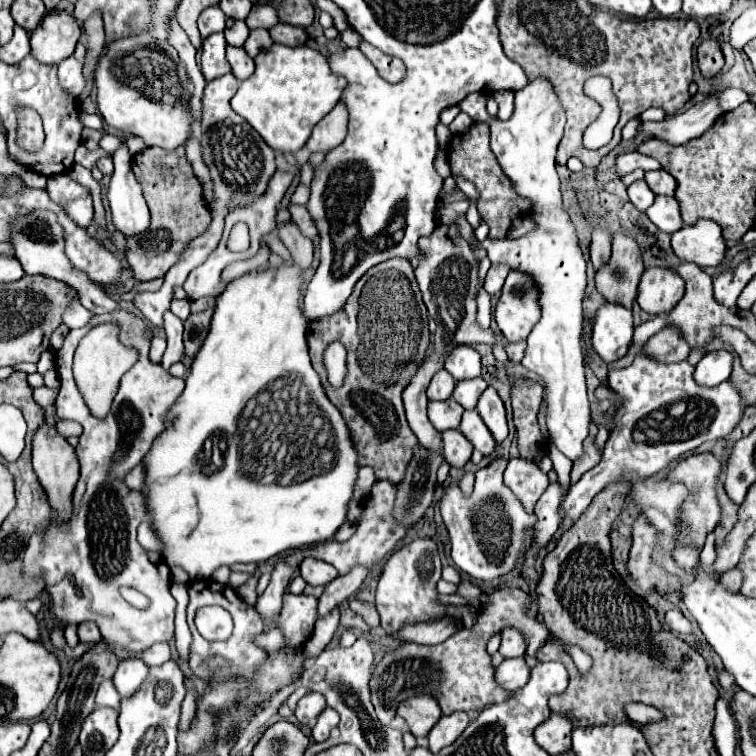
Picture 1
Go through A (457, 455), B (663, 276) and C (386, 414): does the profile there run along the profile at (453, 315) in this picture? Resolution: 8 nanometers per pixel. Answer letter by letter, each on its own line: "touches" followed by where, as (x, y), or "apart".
A: touches (441, 443)
B: apart
C: touches (403, 402)

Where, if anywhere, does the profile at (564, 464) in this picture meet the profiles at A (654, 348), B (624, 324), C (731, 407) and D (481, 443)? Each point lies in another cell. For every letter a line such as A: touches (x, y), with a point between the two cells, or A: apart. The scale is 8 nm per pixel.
A: apart
B: apart
C: touches (566, 493)
D: apart

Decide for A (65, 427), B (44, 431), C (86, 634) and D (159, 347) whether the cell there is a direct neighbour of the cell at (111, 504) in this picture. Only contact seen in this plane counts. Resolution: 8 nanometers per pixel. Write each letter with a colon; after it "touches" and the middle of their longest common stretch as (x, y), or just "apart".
A: touches (76, 422)
B: touches (73, 491)
C: touches (94, 622)
D: touches (148, 353)

